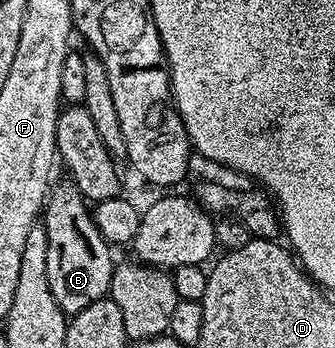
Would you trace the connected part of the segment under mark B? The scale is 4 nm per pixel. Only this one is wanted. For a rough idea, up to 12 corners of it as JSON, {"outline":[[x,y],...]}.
{"outline":[[76,184],[49,192],[48,289],[62,314],[110,294],[116,259]]}

